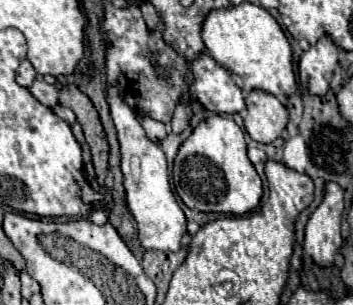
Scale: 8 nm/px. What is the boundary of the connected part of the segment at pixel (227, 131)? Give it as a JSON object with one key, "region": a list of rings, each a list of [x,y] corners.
{"region":[[[223,115],[203,119],[179,147],[173,165],[173,183],[181,201],[189,209],[203,213],[243,215],[255,209],[263,195],[263,183],[247,159],[247,143],[241,127]]]}

